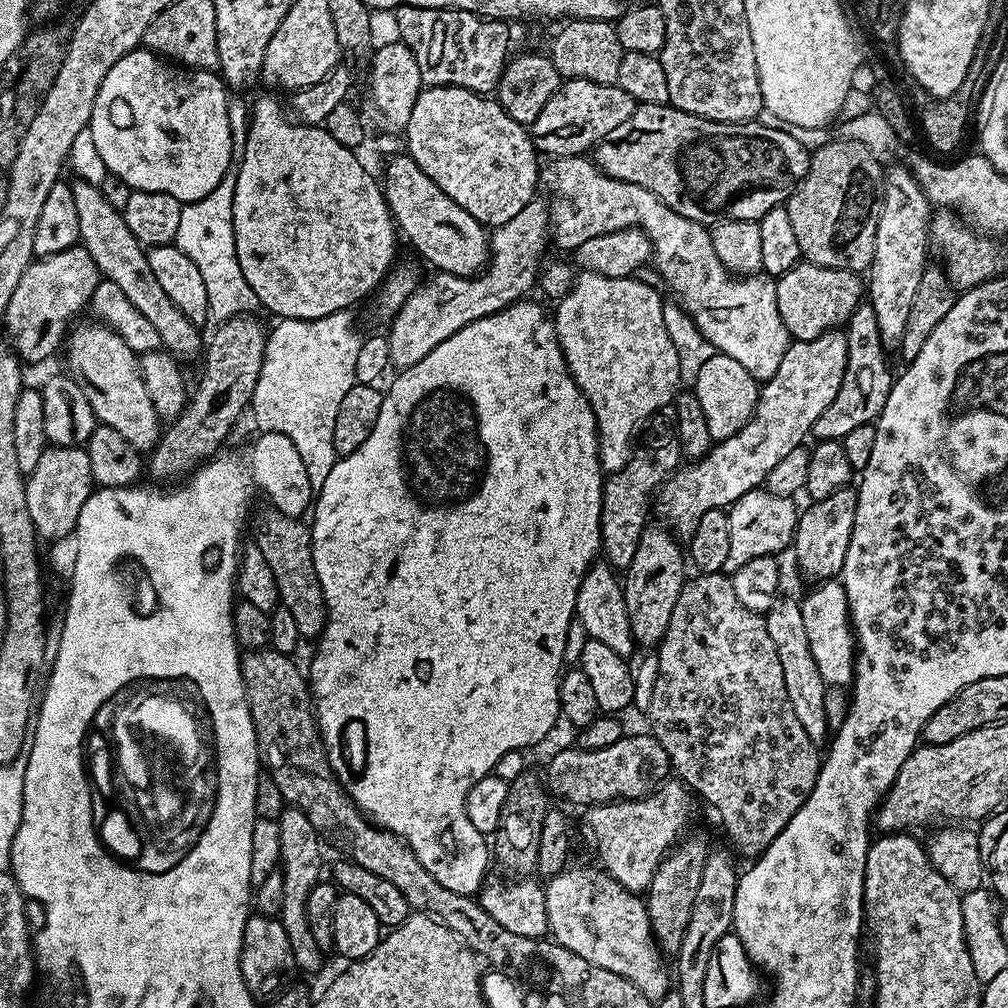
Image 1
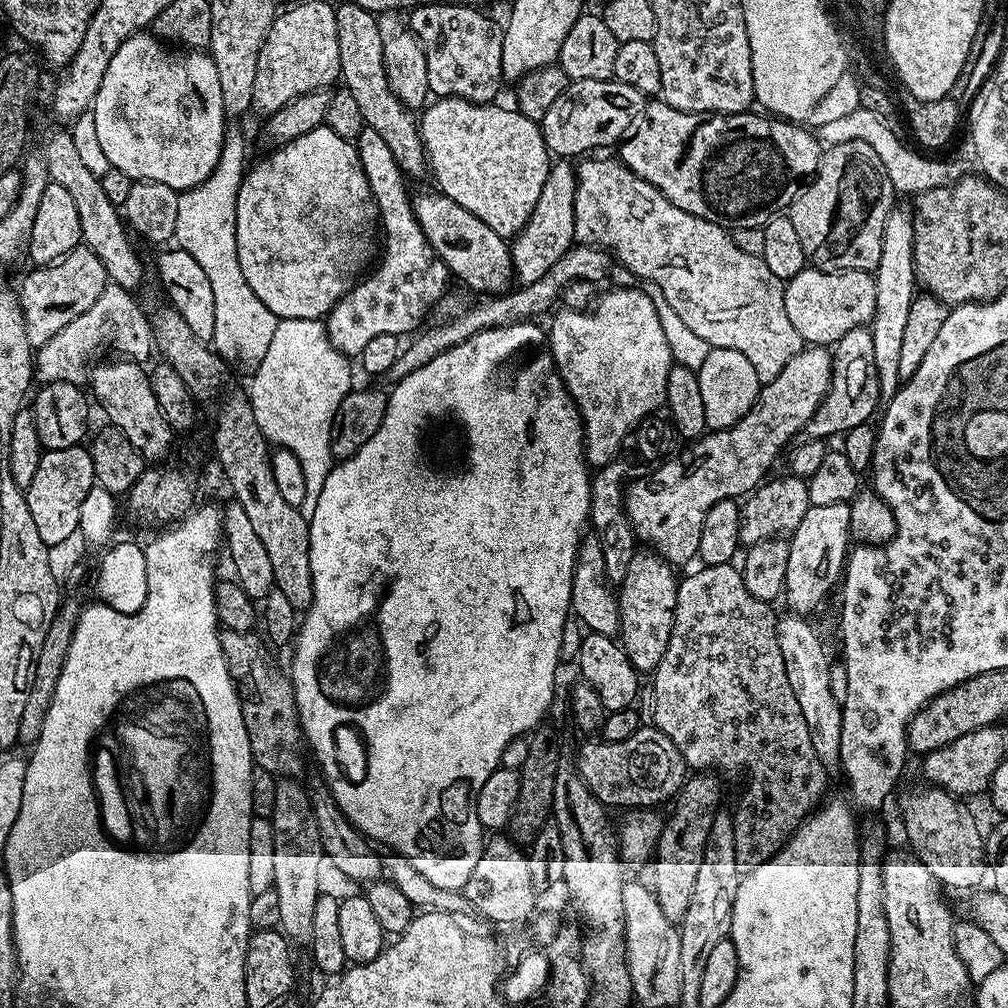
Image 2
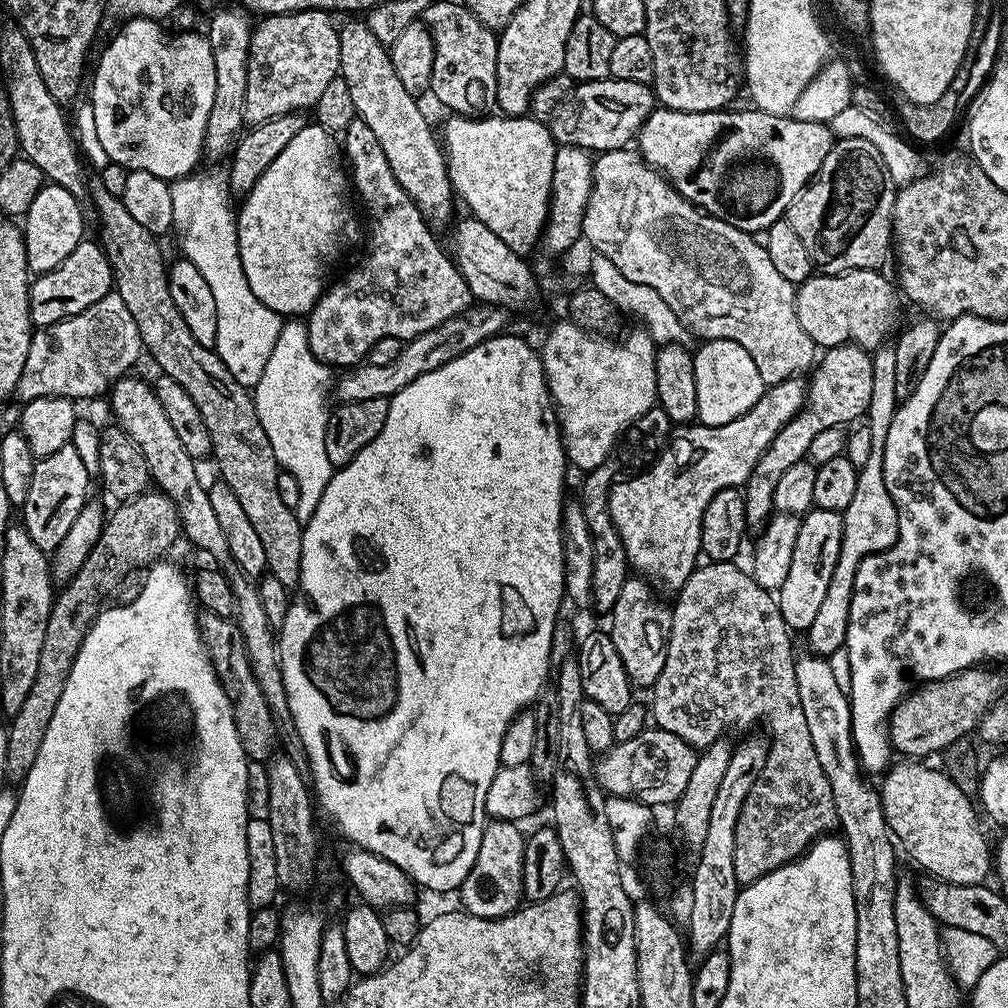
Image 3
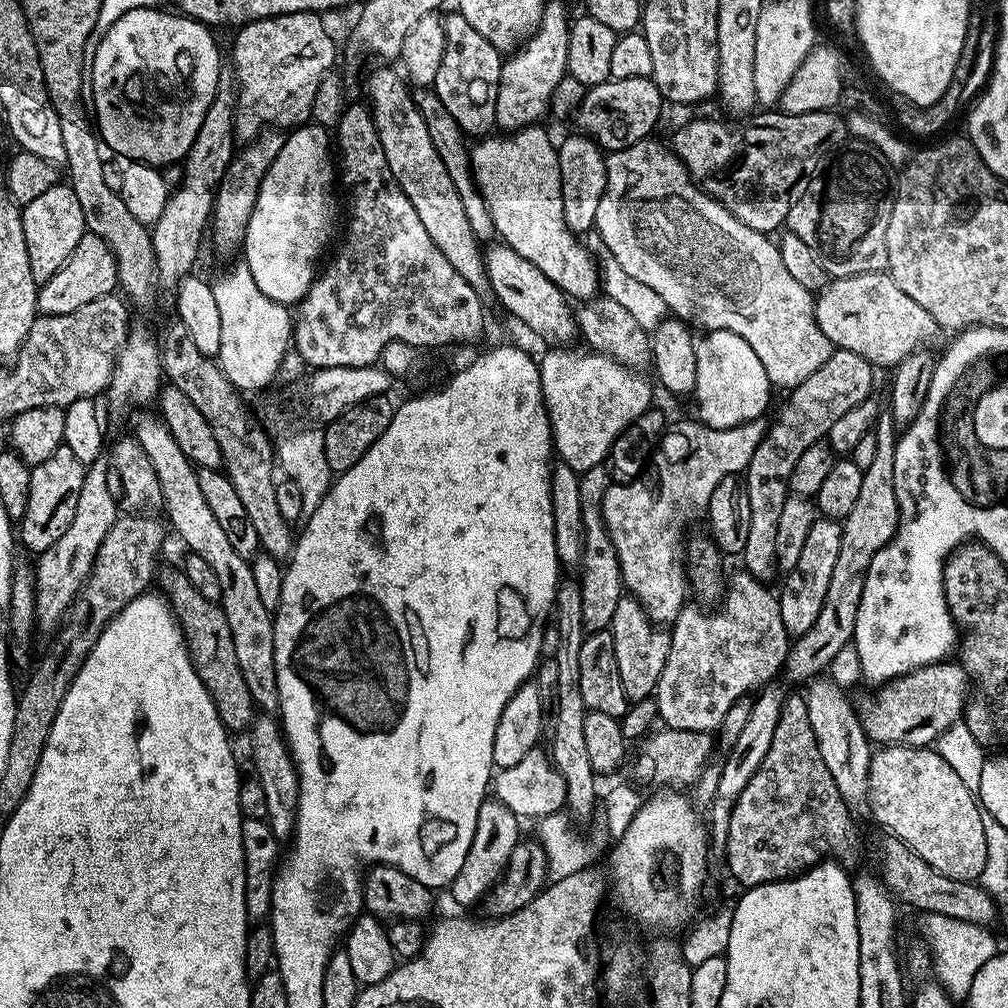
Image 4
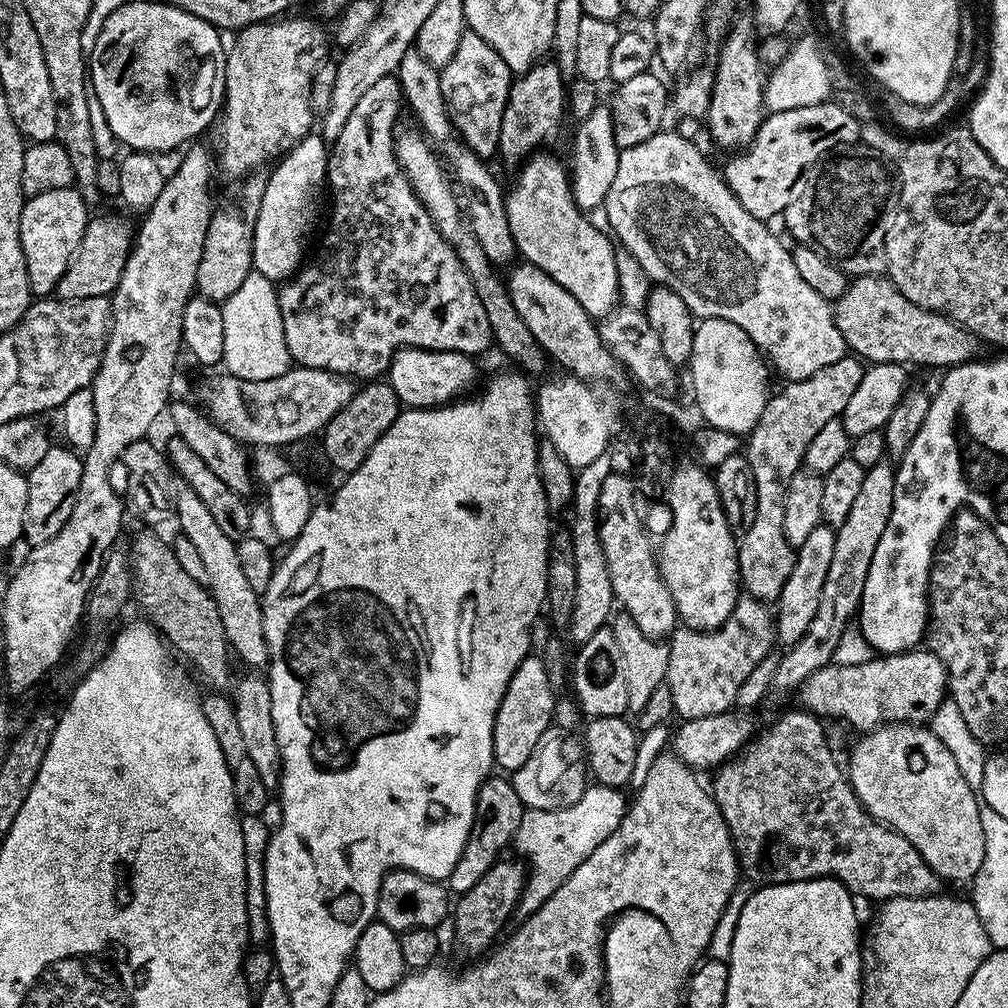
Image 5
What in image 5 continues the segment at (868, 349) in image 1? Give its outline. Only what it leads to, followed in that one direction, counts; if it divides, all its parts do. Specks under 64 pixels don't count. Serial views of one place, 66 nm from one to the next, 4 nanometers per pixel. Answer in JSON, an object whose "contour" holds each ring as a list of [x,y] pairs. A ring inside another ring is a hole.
{"contour":[[[845,354],[838,362],[830,362],[830,366],[822,366],[818,374],[810,374],[805,380],[794,380],[785,383],[780,393],[769,395],[766,406],[762,410],[762,418],[747,433],[748,449],[746,455],[750,462],[750,470],[754,470],[754,486],[756,487],[756,509],[754,510],[754,522],[739,537],[738,551],[740,553],[740,584],[746,589],[747,595],[756,600],[765,602],[779,601],[782,588],[790,579],[796,562],[796,549],[788,540],[784,529],[786,522],[786,494],[790,482],[797,472],[801,471],[804,464],[804,455],[814,442],[814,434],[826,426],[826,422],[837,419],[843,413],[846,402],[850,402],[850,394],[858,390],[858,382],[862,382],[865,365],[855,355]]]}

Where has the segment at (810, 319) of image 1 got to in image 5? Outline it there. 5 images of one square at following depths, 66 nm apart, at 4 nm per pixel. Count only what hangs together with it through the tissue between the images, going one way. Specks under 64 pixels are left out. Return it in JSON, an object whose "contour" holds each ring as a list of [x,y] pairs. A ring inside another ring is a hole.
{"contour":[[[887,275],[879,276],[857,276],[849,283],[845,290],[834,301],[834,315],[836,325],[844,338],[844,343],[861,361],[872,364],[925,364],[928,368],[940,368],[947,370],[955,364],[964,364],[968,360],[977,359],[976,352],[982,347],[977,333],[971,332],[961,324],[944,316],[940,312],[932,312],[929,308],[918,306],[894,286]]]}

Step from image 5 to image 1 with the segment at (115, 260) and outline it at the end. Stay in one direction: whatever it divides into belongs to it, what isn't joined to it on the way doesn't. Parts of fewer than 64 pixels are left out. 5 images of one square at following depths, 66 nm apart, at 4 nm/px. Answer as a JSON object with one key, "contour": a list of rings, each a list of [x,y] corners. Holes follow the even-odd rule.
{"contour":[[[82,246],[67,248],[53,256],[33,259],[27,270],[22,274],[22,279],[14,290],[6,310],[2,314],[4,328],[8,331],[7,339],[10,341],[12,349],[20,357],[25,365],[40,364],[43,360],[48,360],[56,352],[56,347],[61,347],[60,335],[65,335],[68,323],[83,310],[92,304],[92,296],[96,293],[96,287],[100,284],[102,277],[94,258],[90,258],[90,250]]]}

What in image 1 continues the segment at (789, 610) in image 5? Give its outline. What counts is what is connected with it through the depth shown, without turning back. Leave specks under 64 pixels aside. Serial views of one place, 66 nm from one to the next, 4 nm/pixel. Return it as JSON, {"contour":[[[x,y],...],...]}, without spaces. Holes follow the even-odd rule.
{"contour":[[[849,486],[842,490],[834,490],[830,498],[811,501],[809,508],[799,513],[796,522],[796,564],[804,576],[809,576],[812,582],[823,582],[840,576],[840,571],[846,558],[846,546],[850,546],[850,534],[854,530],[854,514],[856,513],[856,488]]]}

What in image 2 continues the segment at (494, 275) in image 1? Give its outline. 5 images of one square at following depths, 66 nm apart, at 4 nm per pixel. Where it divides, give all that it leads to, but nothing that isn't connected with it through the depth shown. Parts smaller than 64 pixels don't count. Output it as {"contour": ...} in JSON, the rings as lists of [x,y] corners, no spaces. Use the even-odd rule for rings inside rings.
{"contour":[[[560,158],[549,167],[546,186],[522,231],[511,241],[512,271],[521,285],[538,282],[562,254],[574,243],[574,194],[576,193],[576,168],[567,159]]]}

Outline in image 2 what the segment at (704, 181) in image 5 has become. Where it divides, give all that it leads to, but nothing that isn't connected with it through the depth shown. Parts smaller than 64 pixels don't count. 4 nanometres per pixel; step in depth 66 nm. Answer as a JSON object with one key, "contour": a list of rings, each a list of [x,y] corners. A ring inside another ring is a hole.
{"contour":[[[592,158],[581,159],[576,168],[573,237],[581,244],[603,248],[615,259],[617,256],[638,279],[655,285],[656,291],[662,294],[674,313],[711,347],[729,348],[738,350],[738,354],[746,354],[761,385],[778,378],[778,374],[782,374],[782,366],[786,366],[794,354],[803,352],[806,347],[786,315],[785,281],[774,278],[774,274],[770,274],[770,266],[766,266],[764,259],[755,251],[739,248],[728,237],[729,229],[725,225],[678,210],[674,202],[667,200],[650,182],[638,178],[638,174],[631,172],[619,159],[588,159]]]}

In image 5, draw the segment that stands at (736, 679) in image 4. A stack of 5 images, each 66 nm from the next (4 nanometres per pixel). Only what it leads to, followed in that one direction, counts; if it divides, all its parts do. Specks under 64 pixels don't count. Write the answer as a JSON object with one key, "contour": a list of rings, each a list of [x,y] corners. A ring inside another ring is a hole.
{"contour":[[[747,594],[737,600],[730,618],[722,626],[702,632],[699,628],[681,627],[672,633],[668,644],[668,678],[667,685],[672,695],[672,707],[681,721],[702,718],[710,714],[729,711],[736,703],[738,686],[746,682],[750,670],[762,662],[773,651],[772,643],[777,643],[776,625],[769,605]]]}

